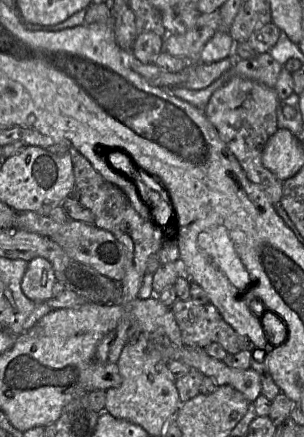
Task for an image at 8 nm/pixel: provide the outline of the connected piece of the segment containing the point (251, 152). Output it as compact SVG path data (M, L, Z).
M235 76L212 94L204 108L207 119L236 157L248 180L258 185L273 205L281 201L282 181L264 167L262 153L266 142L278 129L276 116L278 104L279 99L274 88Z

